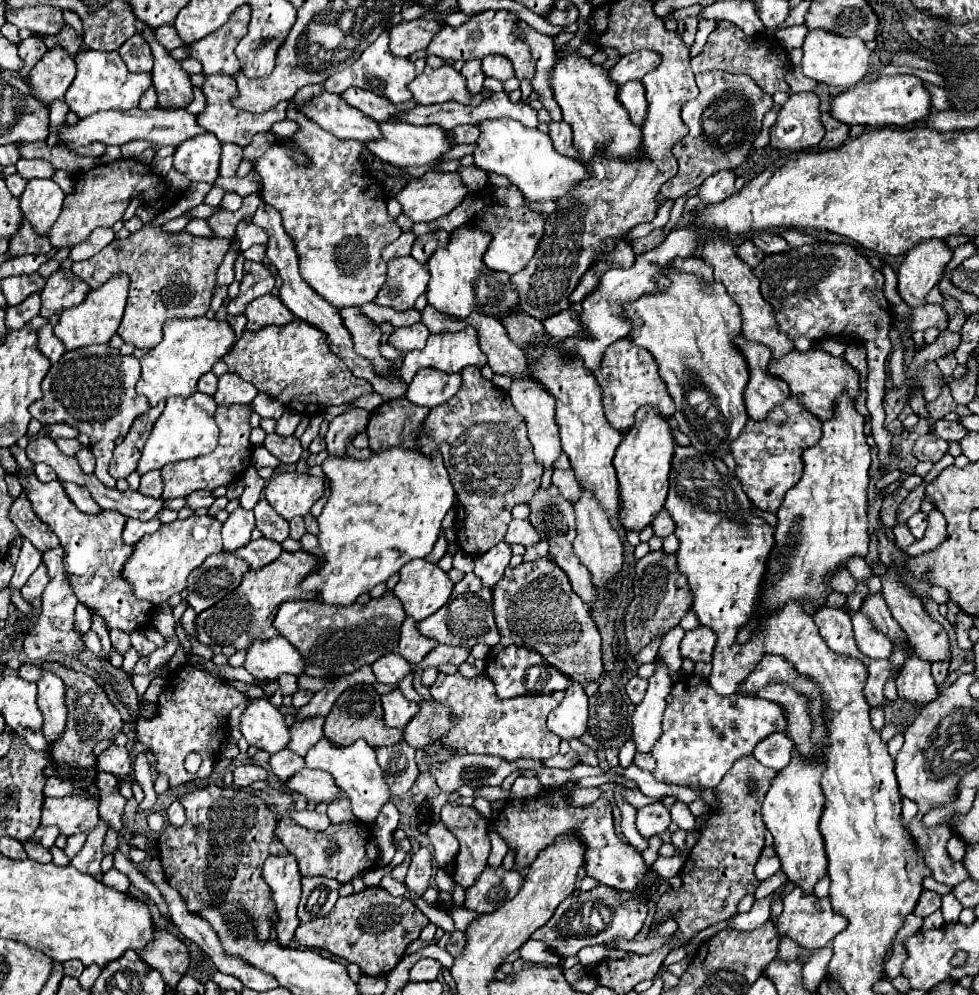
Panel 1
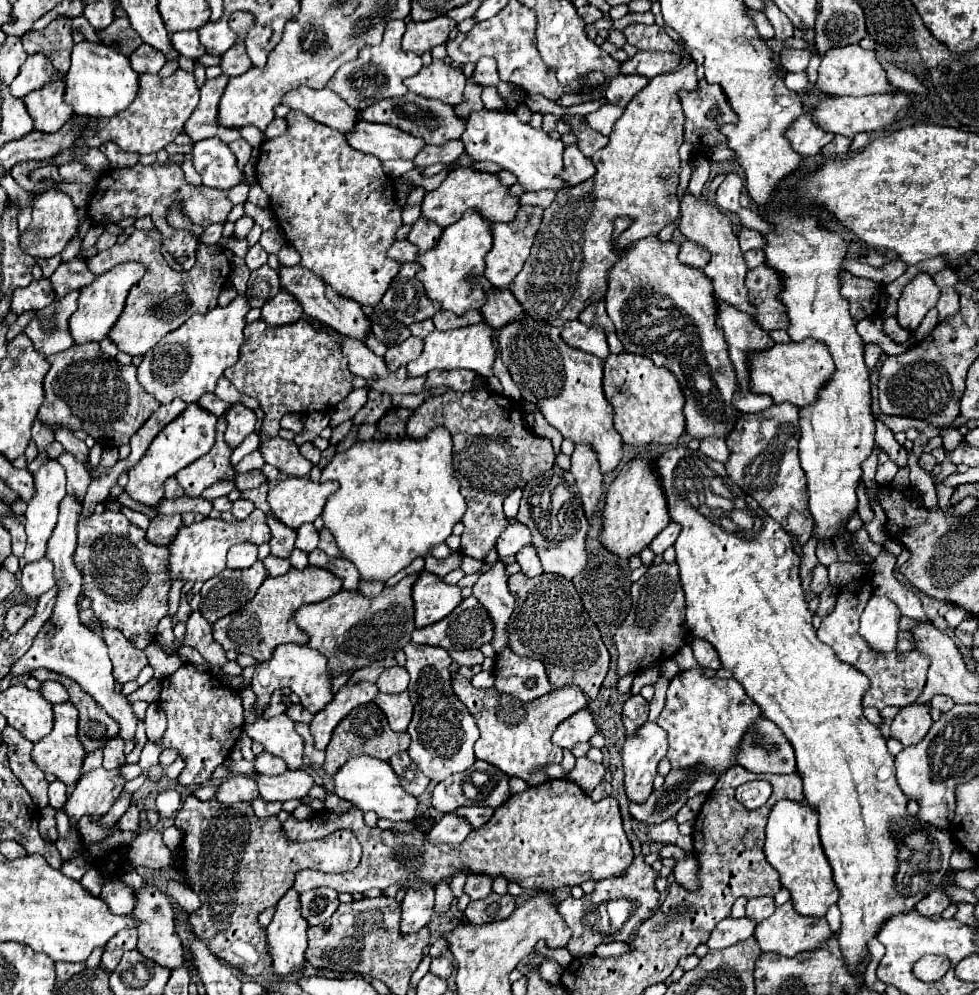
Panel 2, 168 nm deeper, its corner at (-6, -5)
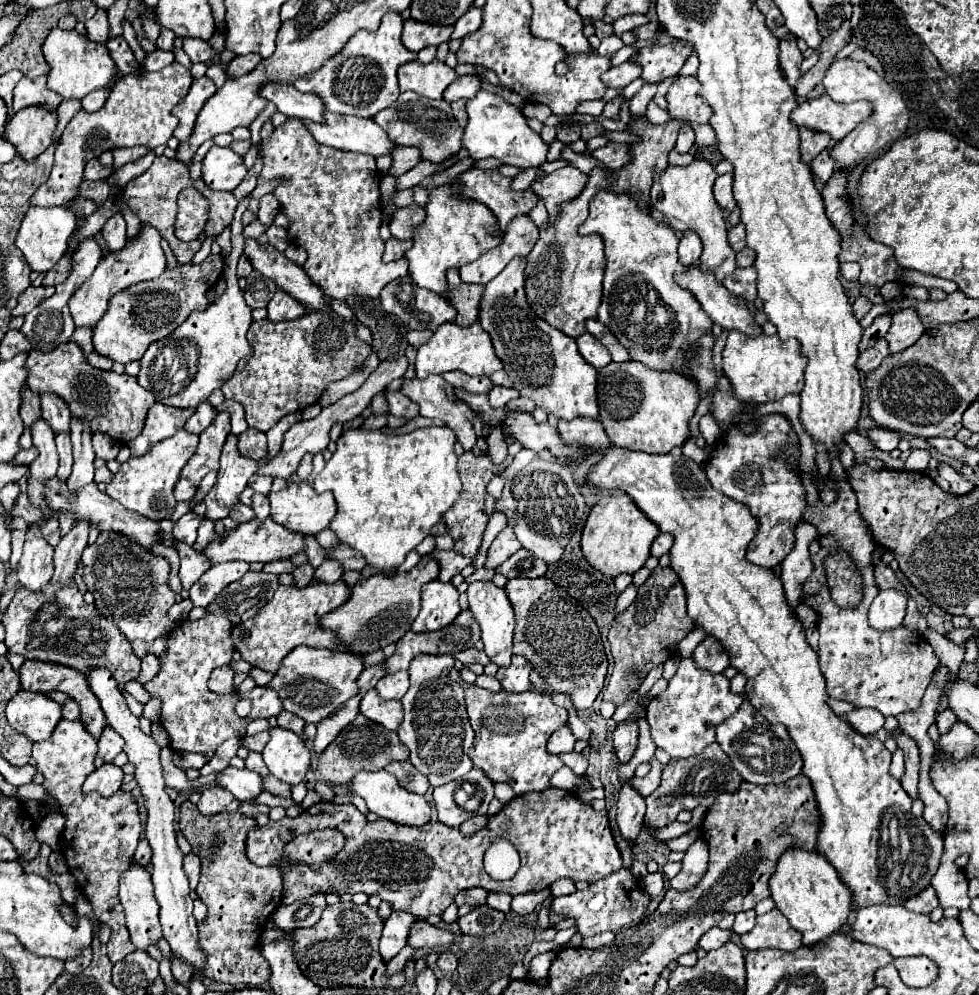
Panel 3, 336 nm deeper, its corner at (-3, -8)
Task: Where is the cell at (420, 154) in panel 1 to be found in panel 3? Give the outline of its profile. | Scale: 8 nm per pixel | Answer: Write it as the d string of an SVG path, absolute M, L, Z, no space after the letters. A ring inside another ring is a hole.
M327 111L323 125L313 121L305 121L305 125L319 143L341 151L355 151L381 157L391 155L397 147L395 143L391 143L391 139L387 139L387 133L373 123L373 119L335 115Z

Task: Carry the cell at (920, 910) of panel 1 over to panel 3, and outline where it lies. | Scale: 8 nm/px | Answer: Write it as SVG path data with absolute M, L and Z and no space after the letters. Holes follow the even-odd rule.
M927 887L919 895L911 897L905 903L905 907L909 911L915 911L915 913L931 913L935 907L939 907L939 897L937 897L937 893L935 893L933 887Z

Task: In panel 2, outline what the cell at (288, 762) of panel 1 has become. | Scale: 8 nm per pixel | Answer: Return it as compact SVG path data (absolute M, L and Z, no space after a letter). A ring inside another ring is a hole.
M262 752L256 756L254 760L254 768L256 772L262 772L262 774L268 774L268 776L274 776L274 774L282 774L286 772L286 764L282 764L282 760L278 760L276 756L268 754L268 752Z

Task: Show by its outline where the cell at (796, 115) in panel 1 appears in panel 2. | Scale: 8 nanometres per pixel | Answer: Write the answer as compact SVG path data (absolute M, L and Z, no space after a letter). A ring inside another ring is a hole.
M810 114L798 116L798 118L794 120L794 124L788 128L786 136L788 136L792 148L794 148L800 156L816 156L816 154L822 150L822 146L826 146L826 144L834 138L834 134L824 132L822 128L818 128L818 126L812 122Z

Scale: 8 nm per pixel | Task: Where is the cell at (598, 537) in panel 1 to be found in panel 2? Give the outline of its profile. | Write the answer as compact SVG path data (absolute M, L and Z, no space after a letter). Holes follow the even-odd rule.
M582 442L574 446L570 462L572 462L570 472L576 478L576 486L580 490L586 516L592 518L598 498L602 494L602 474L600 474L598 456L590 444Z

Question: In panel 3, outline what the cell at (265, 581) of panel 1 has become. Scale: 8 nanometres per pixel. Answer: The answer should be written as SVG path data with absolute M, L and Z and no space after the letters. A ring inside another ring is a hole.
M313 581L307 587L281 585L279 591L273 595L273 599L253 619L247 619L245 623L233 627L231 639L235 643L235 649L241 653L241 659L269 673L275 673L281 659L297 645L335 649L335 635L331 631L319 629L317 621L321 615L343 605L347 597L349 597L349 587L345 585L345 581L339 581L339 599L335 585L323 585L319 581Z

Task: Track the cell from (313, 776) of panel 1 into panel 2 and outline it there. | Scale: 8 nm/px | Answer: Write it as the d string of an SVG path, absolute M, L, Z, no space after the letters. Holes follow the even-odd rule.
M286 770L278 776L256 774L254 782L264 802L286 802L292 798L302 798L312 788L312 776L306 770Z

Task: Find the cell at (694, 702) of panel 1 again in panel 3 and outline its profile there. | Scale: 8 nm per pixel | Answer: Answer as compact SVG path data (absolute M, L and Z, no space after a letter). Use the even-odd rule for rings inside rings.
M681 659L677 673L669 679L669 687L647 705L647 721L655 745L667 751L673 759L691 757L715 743L715 727L729 719L743 705L745 695L735 695L729 689L729 679L711 675L695 667L693 659Z

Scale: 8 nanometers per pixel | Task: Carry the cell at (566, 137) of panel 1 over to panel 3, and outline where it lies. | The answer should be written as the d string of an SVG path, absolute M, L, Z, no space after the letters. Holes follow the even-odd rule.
M565 165L557 171L545 175L545 179L537 181L531 189L543 197L549 217L553 219L559 213L559 203L575 199L583 191L587 179L589 179L589 175L581 173L577 167Z

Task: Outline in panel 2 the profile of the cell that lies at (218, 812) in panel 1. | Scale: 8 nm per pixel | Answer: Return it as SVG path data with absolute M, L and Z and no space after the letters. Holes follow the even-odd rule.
M188 796L174 818L174 826L184 832L182 848L186 860L182 870L202 902L202 908L190 914L188 922L206 940L212 954L246 976L260 976L270 968L266 932L258 924L258 916L262 910L278 904L286 890L292 888L294 876L300 870L352 872L360 864L360 844L350 830L336 830L312 842L292 842L282 834L276 816L258 818L252 804L222 808L214 798L200 802Z

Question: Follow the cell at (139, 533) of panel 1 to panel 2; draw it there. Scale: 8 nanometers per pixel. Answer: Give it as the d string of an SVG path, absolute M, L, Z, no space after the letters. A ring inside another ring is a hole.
M180 514L160 516L160 518L150 522L146 536L148 536L150 542L154 542L158 546L168 546L176 538L180 528L182 528L182 516Z

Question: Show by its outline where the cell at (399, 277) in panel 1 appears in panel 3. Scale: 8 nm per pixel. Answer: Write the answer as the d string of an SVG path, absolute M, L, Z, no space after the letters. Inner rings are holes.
M409 275L387 283L381 291L381 305L387 313L397 315L407 329L437 329L453 321L457 311L443 297L421 289Z

